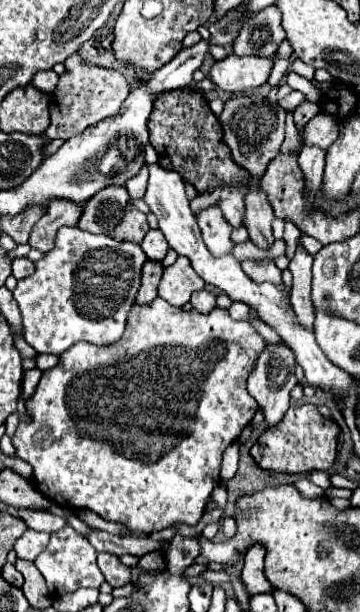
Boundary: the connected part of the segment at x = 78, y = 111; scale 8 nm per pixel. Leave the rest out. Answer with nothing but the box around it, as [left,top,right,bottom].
[47,54,129,140]

